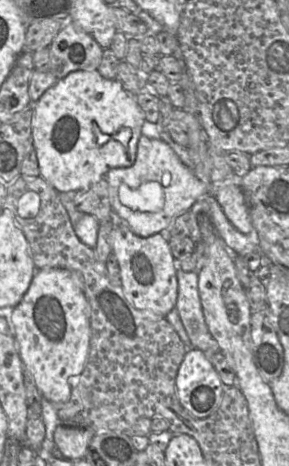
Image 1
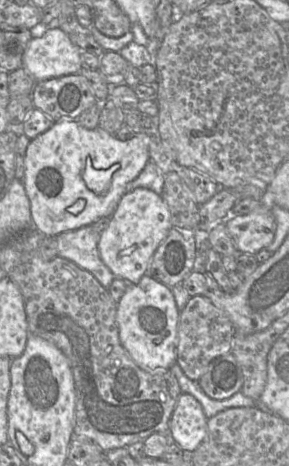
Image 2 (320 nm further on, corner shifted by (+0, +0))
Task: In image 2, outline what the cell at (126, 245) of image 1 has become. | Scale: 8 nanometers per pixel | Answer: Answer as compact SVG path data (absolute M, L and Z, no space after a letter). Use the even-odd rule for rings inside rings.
M145 274L136 284L127 283L127 289L117 303L116 322L122 346L143 370L170 369L177 362L179 312L172 289L149 275Z

